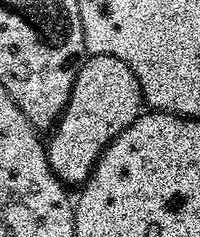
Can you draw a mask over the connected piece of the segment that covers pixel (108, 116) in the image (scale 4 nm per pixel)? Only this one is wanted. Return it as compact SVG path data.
M88 55L79 66L69 102L48 135L52 136L45 140L47 161L57 179L67 186L83 185L109 142L138 118L143 107L143 91L133 70L129 70L121 58Z

